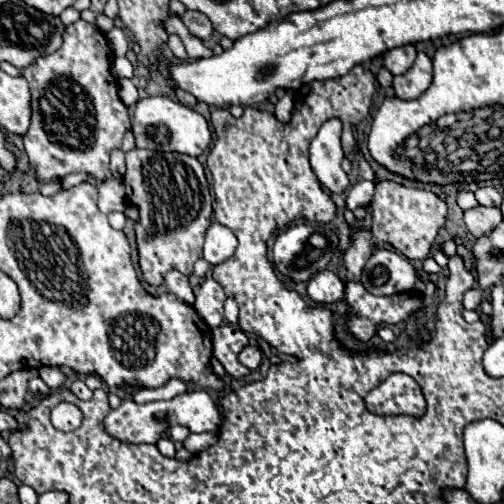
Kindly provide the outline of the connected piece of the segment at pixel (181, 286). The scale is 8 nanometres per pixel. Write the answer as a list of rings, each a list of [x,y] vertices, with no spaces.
[[[170,270],[166,276],[164,276],[164,284],[166,288],[176,294],[180,300],[188,302],[188,304],[194,304],[194,294],[192,294],[192,288],[188,284],[188,278],[184,274],[180,274],[178,270]]]

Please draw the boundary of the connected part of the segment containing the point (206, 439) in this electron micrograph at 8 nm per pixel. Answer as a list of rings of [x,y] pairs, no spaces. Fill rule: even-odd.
[[[214,430],[214,432],[202,432],[202,434],[190,434],[190,436],[184,440],[184,448],[186,448],[190,454],[200,454],[200,452],[206,450],[208,446],[212,446],[216,440],[218,440],[218,430]]]

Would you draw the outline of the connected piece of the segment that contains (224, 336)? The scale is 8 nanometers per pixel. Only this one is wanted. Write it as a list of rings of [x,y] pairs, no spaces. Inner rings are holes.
[[[218,326],[212,330],[214,358],[224,366],[226,374],[232,378],[242,378],[250,372],[246,366],[238,362],[238,352],[248,346],[246,334],[238,326]]]

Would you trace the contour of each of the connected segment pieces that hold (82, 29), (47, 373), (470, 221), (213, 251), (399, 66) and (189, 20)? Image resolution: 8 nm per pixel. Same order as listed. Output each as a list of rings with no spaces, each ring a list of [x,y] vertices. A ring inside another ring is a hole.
[[[78,20],[74,24],[70,24],[66,28],[66,34],[64,34],[64,44],[62,48],[56,52],[56,54],[50,54],[50,56],[44,56],[44,58],[38,58],[32,66],[24,68],[24,78],[28,80],[30,84],[30,92],[32,92],[32,122],[30,122],[30,130],[24,134],[24,148],[26,148],[26,154],[28,154],[28,160],[30,160],[30,166],[32,170],[36,172],[36,176],[44,182],[54,182],[54,180],[62,180],[64,176],[68,174],[86,174],[88,178],[94,178],[94,180],[110,180],[112,178],[112,172],[108,168],[110,164],[110,152],[114,148],[120,148],[122,146],[122,138],[124,138],[124,132],[128,130],[130,126],[130,114],[128,114],[128,108],[124,106],[124,102],[120,100],[118,96],[118,80],[112,76],[110,72],[110,62],[112,62],[112,52],[110,52],[110,44],[106,40],[106,36],[98,30],[96,24],[88,24],[84,20]]]
[[[44,366],[44,368],[38,370],[38,374],[40,374],[40,378],[42,378],[50,388],[60,388],[60,386],[64,384],[64,380],[66,380],[66,376],[60,372],[60,368],[48,368],[48,366]]]
[[[476,206],[470,210],[464,210],[464,222],[468,226],[468,230],[478,238],[480,234],[486,234],[488,230],[492,230],[492,226],[496,226],[496,222],[502,222],[502,214],[500,208],[496,206]]]
[[[212,222],[208,232],[206,232],[206,242],[204,242],[204,260],[212,266],[218,266],[226,262],[228,258],[234,256],[236,250],[236,236],[226,228],[220,226],[218,222]]]
[[[412,44],[408,46],[400,46],[400,48],[394,48],[394,50],[388,50],[384,54],[384,66],[394,74],[394,76],[400,76],[404,74],[412,62],[416,58],[416,48]]]
[[[186,10],[182,16],[182,22],[188,26],[192,34],[196,34],[200,40],[208,40],[212,36],[212,22],[206,14],[196,10]]]

